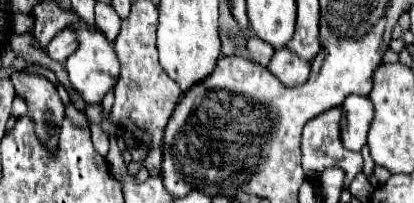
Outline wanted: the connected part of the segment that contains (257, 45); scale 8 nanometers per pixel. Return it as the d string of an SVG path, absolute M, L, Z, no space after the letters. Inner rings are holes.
M253 35L253 37L249 39L247 49L249 49L251 59L253 59L255 63L261 63L263 67L269 63L269 59L271 59L271 55L273 55L273 51L275 51L275 49L273 49L269 43L261 41L257 35Z

